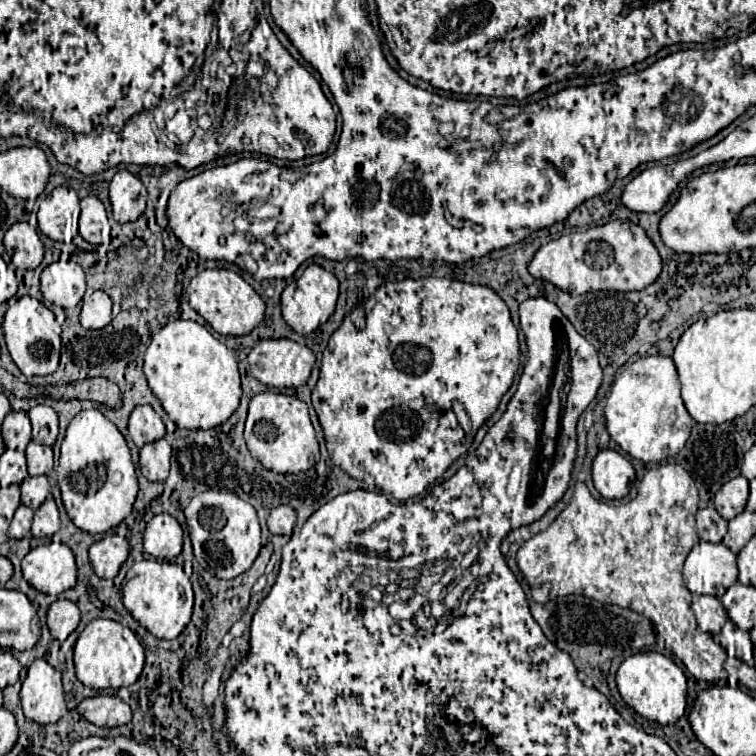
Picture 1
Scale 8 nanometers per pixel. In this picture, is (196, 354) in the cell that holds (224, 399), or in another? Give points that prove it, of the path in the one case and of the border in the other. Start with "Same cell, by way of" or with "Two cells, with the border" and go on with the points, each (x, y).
Same cell, by way of (212, 376)

